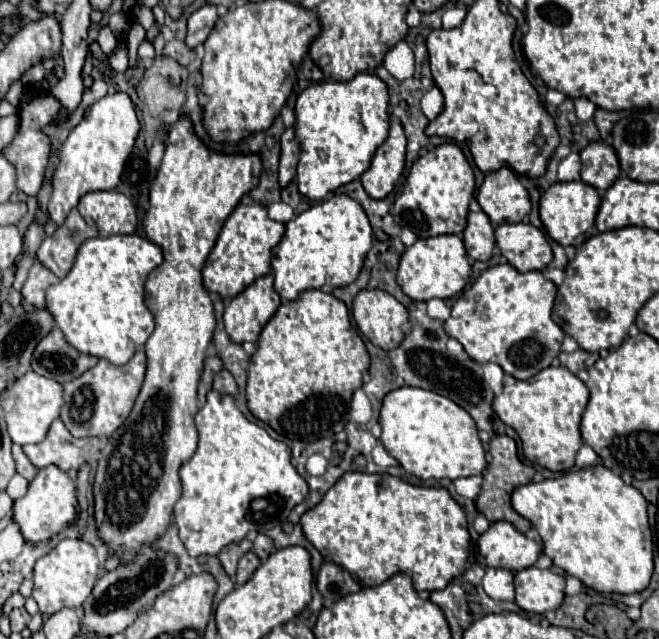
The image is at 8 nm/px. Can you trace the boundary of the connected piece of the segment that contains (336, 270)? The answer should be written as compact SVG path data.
M334 194L330 200L322 200L294 220L286 224L286 232L282 242L272 250L272 272L274 272L274 290L280 294L282 300L298 300L302 292L320 288L332 290L340 286L348 286L356 280L358 272L362 270L364 258L372 246L372 228L370 222L356 200L346 194Z

